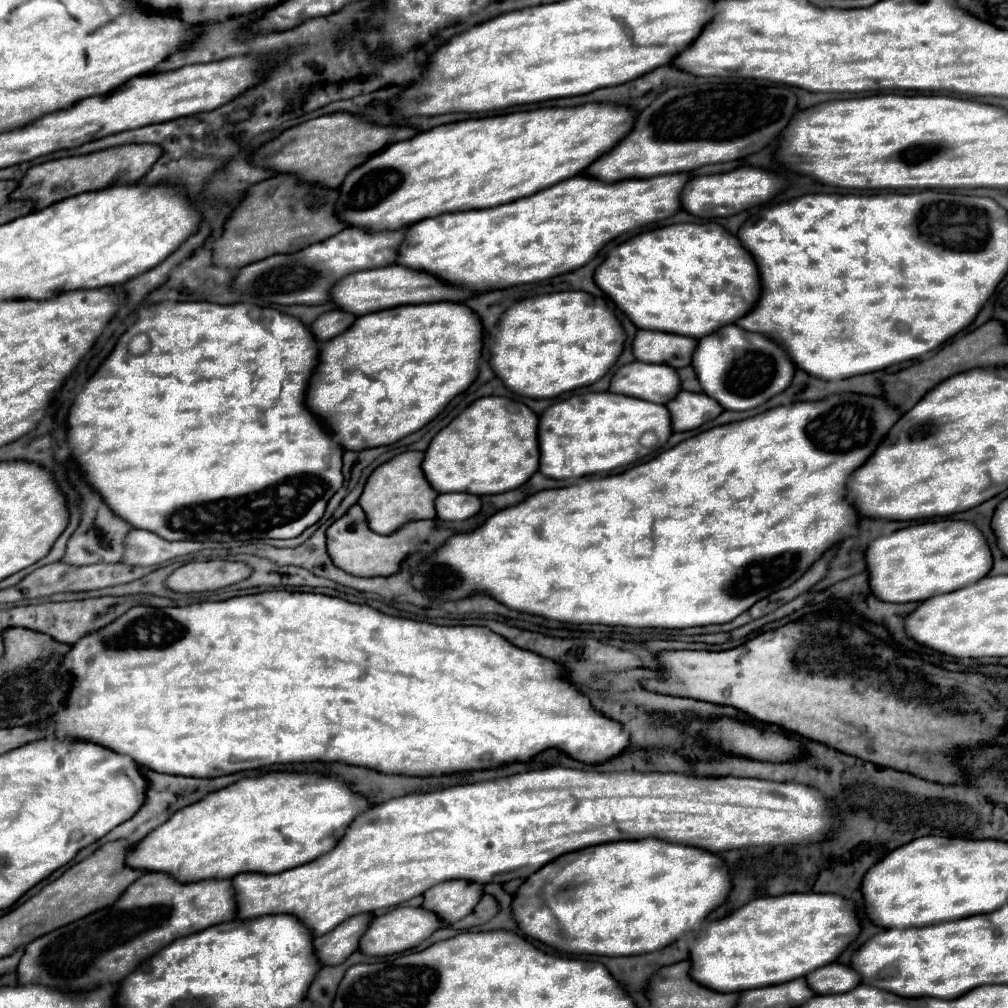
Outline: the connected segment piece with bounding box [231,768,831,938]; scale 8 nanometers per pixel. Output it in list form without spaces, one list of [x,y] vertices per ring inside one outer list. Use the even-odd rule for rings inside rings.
[[[547,768],[547,770],[537,770],[537,772],[525,772],[525,774],[515,774],[509,778],[499,778],[499,780],[485,780],[476,783],[465,784],[465,786],[453,786],[447,790],[439,792],[429,792],[429,794],[411,794],[403,798],[393,798],[387,800],[379,806],[369,808],[367,812],[359,814],[357,820],[353,820],[347,826],[347,832],[343,838],[337,842],[333,850],[327,854],[321,854],[319,858],[279,872],[279,874],[239,874],[235,876],[233,882],[233,892],[235,892],[235,902],[237,902],[237,916],[241,920],[247,918],[257,918],[257,916],[269,916],[269,914],[289,914],[301,920],[301,924],[311,932],[313,938],[331,932],[335,926],[341,922],[349,920],[351,916],[357,914],[373,914],[379,908],[395,908],[415,896],[421,896],[425,890],[433,888],[435,884],[447,882],[447,880],[467,880],[467,882],[477,882],[477,884],[489,884],[489,882],[509,882],[513,878],[527,878],[531,872],[537,872],[537,868],[545,866],[549,860],[555,860],[561,854],[581,850],[587,846],[597,846],[601,842],[617,842],[617,840],[641,840],[641,838],[659,838],[665,842],[675,842],[675,844],[687,844],[695,848],[703,848],[709,852],[723,852],[723,850],[733,850],[733,848],[745,848],[745,846],[761,846],[761,844],[807,844],[813,840],[821,840],[825,832],[831,828],[831,812],[825,812],[823,796],[809,786],[803,784],[793,784],[793,782],[769,782],[769,780],[757,780],[757,778],[735,778],[735,776],[725,776],[725,778],[697,778],[697,776],[683,776],[683,774],[673,774],[673,772],[613,772],[613,774],[601,774],[601,772],[583,772],[583,770],[573,770],[573,768]]]

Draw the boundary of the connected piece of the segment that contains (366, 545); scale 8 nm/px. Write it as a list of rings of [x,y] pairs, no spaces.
[[[359,504],[351,506],[341,520],[335,520],[327,528],[327,554],[331,556],[333,564],[341,570],[345,570],[351,576],[363,576],[363,578],[373,578],[373,576],[389,576],[389,574],[373,574],[373,572],[397,572],[401,560],[419,548],[435,528],[435,520],[419,520],[419,522],[407,522],[399,530],[395,530],[389,536],[375,534],[367,526],[365,512],[361,510]]]

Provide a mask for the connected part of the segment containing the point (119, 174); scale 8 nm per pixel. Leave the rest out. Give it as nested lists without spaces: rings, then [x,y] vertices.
[[[125,144],[85,156],[69,156],[43,162],[27,170],[11,200],[33,200],[35,210],[41,210],[83,192],[95,192],[115,184],[135,184],[141,180],[141,176],[145,176],[145,172],[149,172],[149,166],[153,166],[159,156],[161,148],[157,148],[155,144]]]

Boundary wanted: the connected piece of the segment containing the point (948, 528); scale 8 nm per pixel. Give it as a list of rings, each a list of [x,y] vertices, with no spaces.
[[[937,520],[913,524],[877,538],[867,548],[865,564],[875,598],[903,604],[923,602],[931,596],[947,594],[981,580],[991,570],[993,558],[977,526],[961,520]]]

